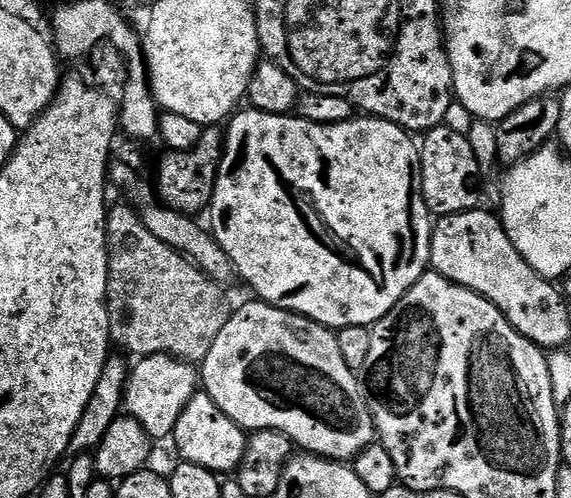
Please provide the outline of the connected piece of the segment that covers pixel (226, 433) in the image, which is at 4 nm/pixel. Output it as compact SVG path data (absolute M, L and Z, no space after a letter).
M198 390L185 403L185 408L179 414L175 422L171 444L177 447L177 452L181 455L180 459L184 463L203 466L208 472L233 474L241 465L246 439L246 429L238 426L231 418L227 418L227 414L223 414L223 410L215 406L215 402L204 390Z

